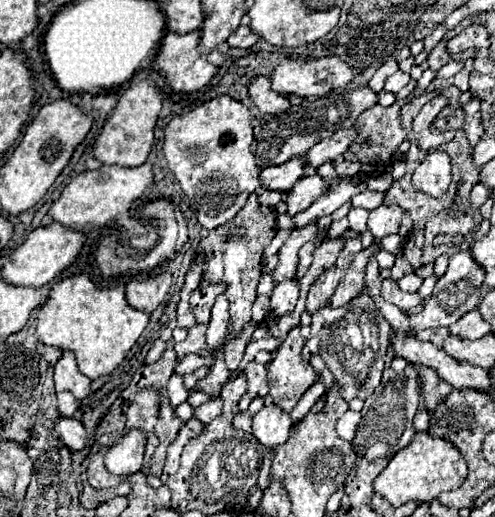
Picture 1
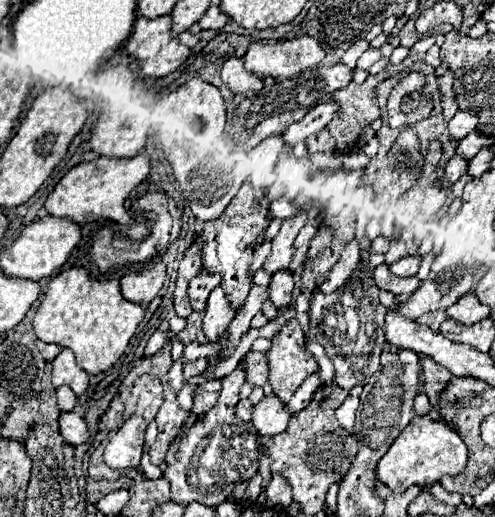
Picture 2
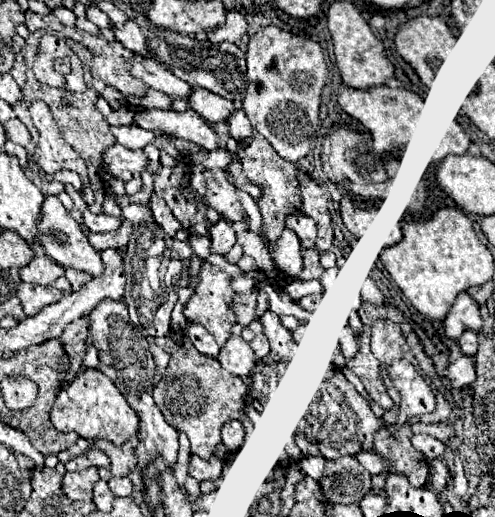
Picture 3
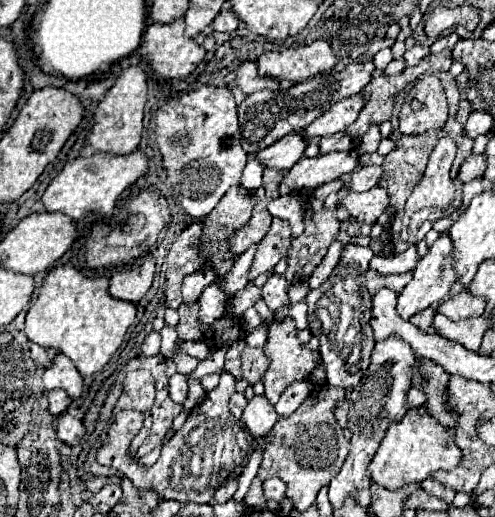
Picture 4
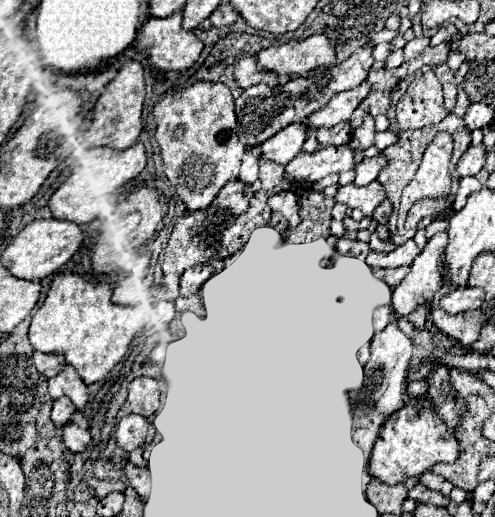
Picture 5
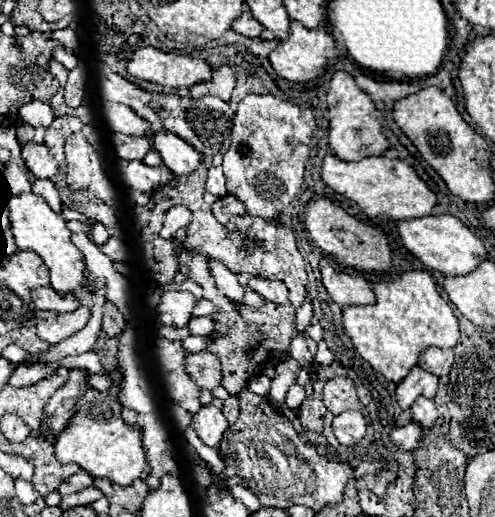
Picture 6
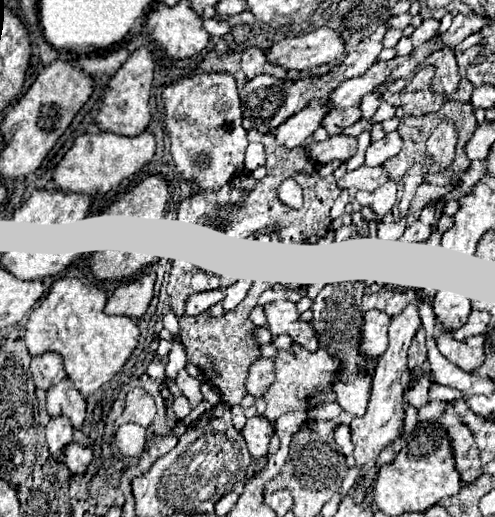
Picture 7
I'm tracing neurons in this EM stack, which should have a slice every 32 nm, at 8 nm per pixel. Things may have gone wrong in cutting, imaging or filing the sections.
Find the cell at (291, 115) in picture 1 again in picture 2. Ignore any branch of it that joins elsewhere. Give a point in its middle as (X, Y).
(253, 115)

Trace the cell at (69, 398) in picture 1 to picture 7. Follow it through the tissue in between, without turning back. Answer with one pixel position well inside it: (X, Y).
(58, 435)

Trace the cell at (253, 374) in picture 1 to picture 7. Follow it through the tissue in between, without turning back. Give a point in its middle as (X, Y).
(262, 373)

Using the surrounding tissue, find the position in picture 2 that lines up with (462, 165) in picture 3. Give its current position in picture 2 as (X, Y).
(56, 227)

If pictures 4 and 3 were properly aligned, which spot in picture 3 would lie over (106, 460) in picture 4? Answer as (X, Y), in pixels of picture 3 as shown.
(424, 408)

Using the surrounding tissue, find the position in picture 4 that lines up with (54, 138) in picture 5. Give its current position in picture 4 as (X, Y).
(48, 133)

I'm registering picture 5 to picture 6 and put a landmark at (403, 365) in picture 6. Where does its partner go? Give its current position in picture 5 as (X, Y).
(83, 368)

